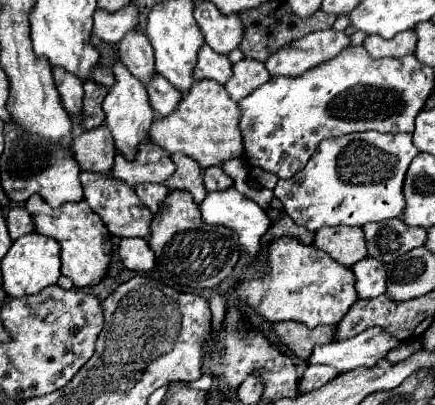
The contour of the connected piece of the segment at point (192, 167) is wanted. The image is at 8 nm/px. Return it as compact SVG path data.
M173 153L171 157L177 165L177 171L165 185L169 189L185 189L185 191L193 193L197 203L201 203L207 195L207 189L203 185L203 167L183 153Z

